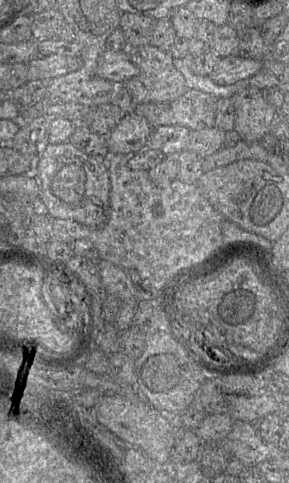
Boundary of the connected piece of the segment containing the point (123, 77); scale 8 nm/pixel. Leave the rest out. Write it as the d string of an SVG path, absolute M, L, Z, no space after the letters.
M106 50L99 58L97 75L115 84L125 84L138 75L138 67L128 51Z

